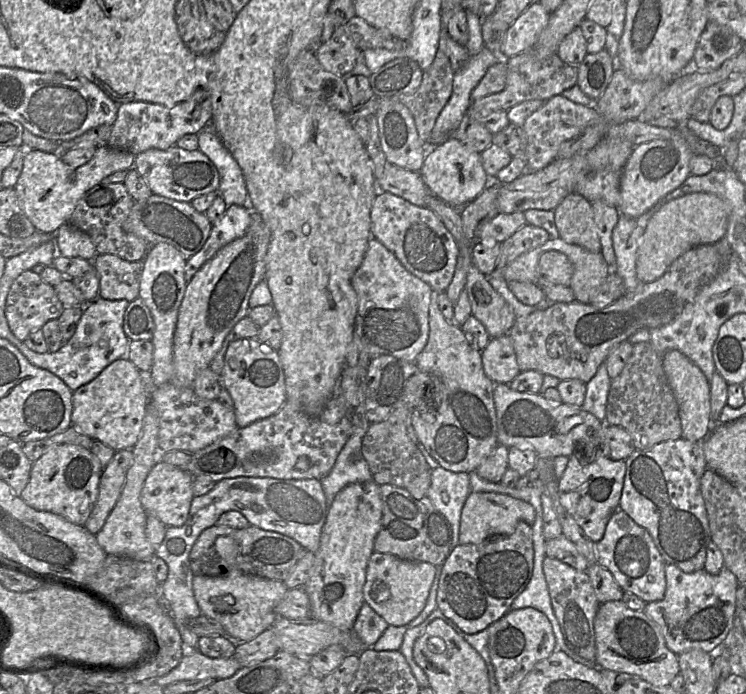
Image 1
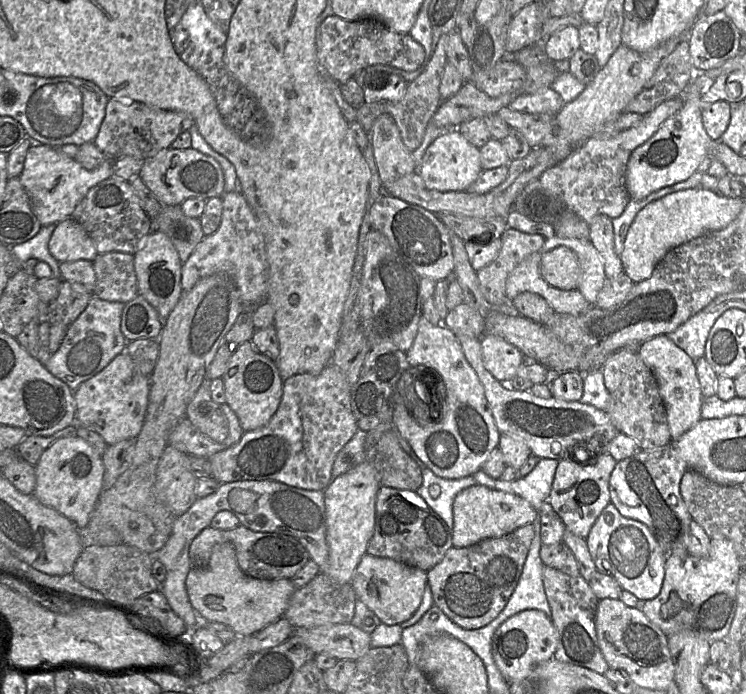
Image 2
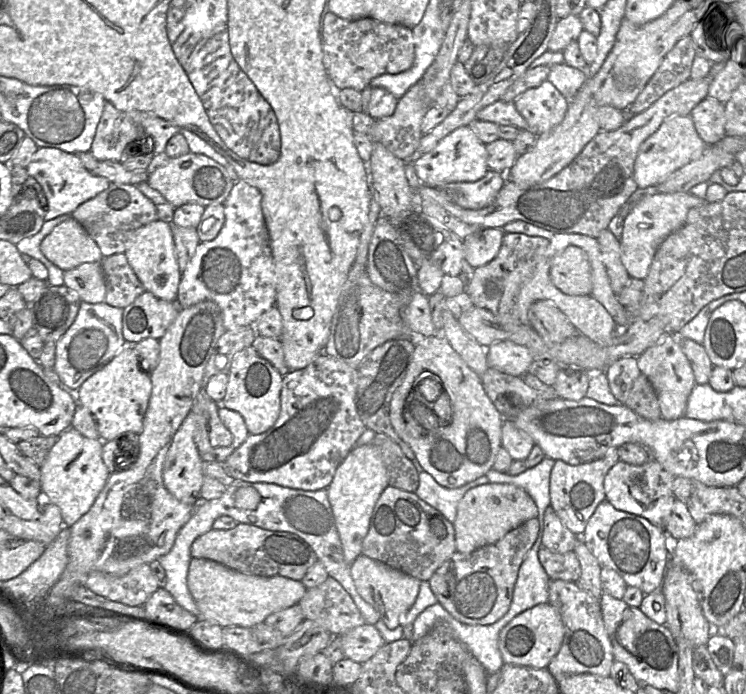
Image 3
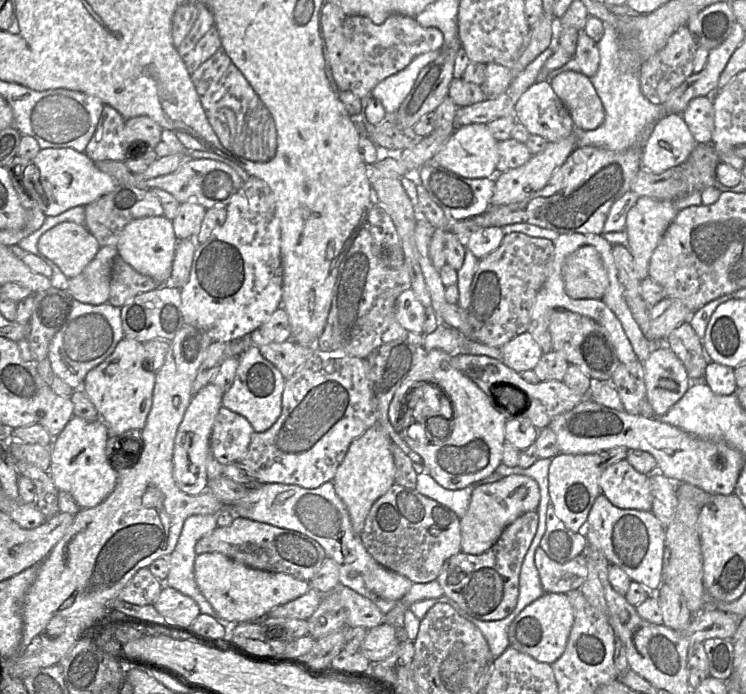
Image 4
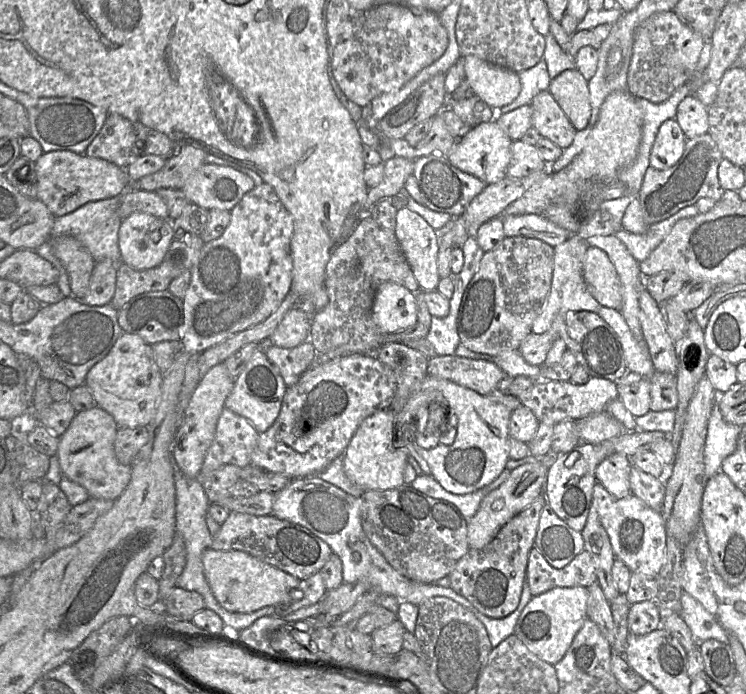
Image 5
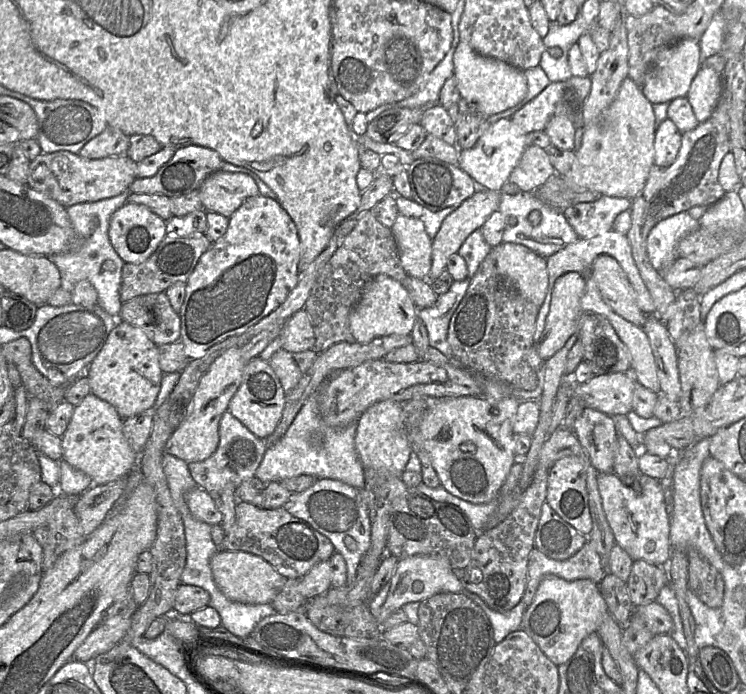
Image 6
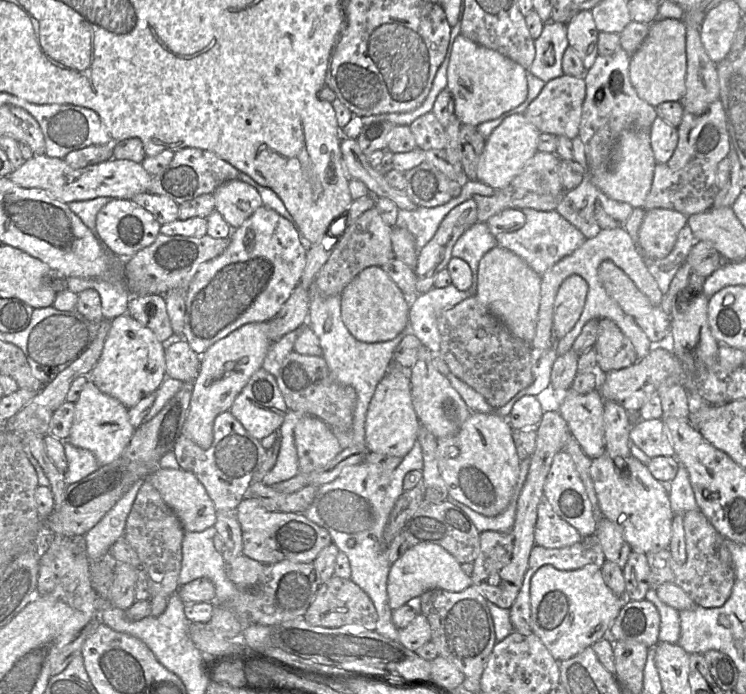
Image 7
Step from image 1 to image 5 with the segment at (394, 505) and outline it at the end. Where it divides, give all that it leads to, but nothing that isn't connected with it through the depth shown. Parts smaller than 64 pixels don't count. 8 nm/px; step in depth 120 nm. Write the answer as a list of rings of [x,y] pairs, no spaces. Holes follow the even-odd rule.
[[[411,485],[387,490],[366,490],[361,495],[362,529],[386,561],[409,580],[436,583],[454,569],[470,549],[468,521],[444,499],[433,498]]]

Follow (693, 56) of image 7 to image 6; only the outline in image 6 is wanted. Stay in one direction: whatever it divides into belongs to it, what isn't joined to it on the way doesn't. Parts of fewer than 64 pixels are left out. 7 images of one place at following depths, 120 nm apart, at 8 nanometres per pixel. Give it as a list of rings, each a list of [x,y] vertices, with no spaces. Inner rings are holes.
[[[701,65],[686,95],[699,124],[711,117],[722,92],[722,74]]]

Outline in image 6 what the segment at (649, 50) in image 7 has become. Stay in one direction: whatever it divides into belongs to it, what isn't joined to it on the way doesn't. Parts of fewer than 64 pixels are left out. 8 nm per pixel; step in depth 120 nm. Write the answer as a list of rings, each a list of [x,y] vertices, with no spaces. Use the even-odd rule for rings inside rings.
[[[681,39],[658,52],[641,86],[641,91],[652,105],[670,103],[676,98],[686,97],[701,65],[699,41]]]

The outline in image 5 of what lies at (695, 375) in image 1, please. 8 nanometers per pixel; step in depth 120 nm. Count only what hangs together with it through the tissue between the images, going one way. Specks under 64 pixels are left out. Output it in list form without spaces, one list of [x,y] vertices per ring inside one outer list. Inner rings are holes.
[[[655,371],[649,380],[651,385],[650,410],[675,410],[678,405],[676,375]]]

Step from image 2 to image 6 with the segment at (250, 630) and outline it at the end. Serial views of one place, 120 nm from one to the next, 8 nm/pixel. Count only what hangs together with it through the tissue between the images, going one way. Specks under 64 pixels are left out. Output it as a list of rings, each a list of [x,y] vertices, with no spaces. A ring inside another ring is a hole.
[[[218,550],[210,559],[210,567],[221,592],[242,604],[271,604],[287,581],[262,557],[243,551]]]

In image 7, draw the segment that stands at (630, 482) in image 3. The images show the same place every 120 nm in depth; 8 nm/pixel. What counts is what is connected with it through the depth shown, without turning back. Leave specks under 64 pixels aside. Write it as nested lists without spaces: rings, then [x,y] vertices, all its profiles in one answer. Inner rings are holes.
[[[570,388],[559,404],[559,413],[566,421],[570,433],[591,459],[606,452],[604,401],[598,390],[579,394]]]

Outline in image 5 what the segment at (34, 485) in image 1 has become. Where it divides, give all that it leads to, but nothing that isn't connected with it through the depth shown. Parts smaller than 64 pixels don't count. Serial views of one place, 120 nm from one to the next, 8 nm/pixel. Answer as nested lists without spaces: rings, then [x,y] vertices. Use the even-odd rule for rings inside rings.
[[[95,405],[91,409],[77,412],[66,431],[59,437],[56,456],[62,475],[84,487],[92,498],[115,501],[131,479],[132,466],[119,463],[114,452],[118,429],[114,418]]]

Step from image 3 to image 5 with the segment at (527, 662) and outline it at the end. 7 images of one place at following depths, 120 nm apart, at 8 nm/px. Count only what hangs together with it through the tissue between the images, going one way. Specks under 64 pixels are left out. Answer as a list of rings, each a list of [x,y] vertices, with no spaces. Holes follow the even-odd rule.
[[[557,587],[533,596],[522,610],[514,630],[521,642],[541,660],[555,665],[565,656],[587,619],[587,587]]]

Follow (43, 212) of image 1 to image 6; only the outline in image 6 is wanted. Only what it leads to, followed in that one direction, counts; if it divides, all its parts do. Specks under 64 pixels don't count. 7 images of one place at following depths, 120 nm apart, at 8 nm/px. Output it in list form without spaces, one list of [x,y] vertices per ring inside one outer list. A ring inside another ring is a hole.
[[[68,151],[41,153],[30,162],[27,186],[41,192],[63,207],[95,202],[120,195],[129,190],[136,179],[137,164],[128,156],[110,156],[102,159],[86,159]]]

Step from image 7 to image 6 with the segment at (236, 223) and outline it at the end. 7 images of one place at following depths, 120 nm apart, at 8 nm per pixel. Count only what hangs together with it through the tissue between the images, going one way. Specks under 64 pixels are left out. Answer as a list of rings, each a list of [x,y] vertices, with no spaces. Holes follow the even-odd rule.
[[[219,170],[209,175],[198,189],[202,208],[230,218],[249,197],[259,195],[255,181],[248,175]]]

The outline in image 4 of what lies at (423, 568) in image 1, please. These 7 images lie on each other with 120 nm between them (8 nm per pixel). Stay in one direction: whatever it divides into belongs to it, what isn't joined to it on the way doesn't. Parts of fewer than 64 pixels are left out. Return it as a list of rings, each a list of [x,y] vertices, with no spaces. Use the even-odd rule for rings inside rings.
[[[381,565],[368,569],[363,574],[366,587],[379,597],[390,600],[401,600],[414,584],[405,576],[395,573]]]

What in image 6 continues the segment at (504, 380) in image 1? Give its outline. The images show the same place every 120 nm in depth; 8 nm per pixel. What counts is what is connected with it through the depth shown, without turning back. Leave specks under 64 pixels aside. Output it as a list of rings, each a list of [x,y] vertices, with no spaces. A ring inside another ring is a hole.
[[[567,272],[559,277],[552,291],[550,310],[540,339],[535,343],[539,356],[547,360],[563,347],[570,336],[577,330],[581,316],[580,299],[585,292],[585,281],[577,272]]]

